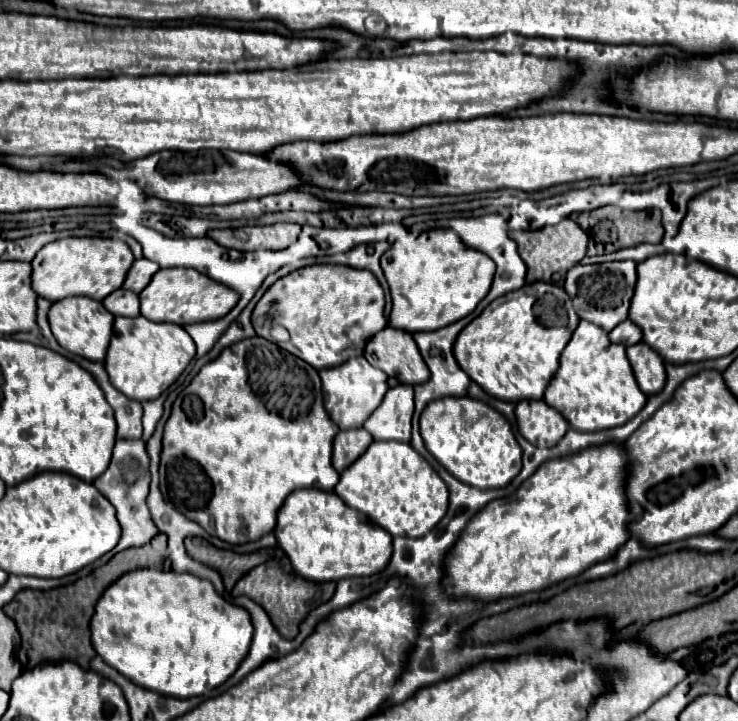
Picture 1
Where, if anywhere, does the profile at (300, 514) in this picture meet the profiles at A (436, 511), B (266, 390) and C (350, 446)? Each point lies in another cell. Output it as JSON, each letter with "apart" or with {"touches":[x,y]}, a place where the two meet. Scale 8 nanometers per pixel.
{"A":{"touches":[363,513]},"B":{"touches":[292,492]},"C":"apart"}

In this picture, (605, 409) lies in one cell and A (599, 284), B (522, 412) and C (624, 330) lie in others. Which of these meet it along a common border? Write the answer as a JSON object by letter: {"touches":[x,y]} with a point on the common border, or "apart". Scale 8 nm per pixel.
{"A":{"touches":[595,324]},"B":{"touches":[557,411]},"C":{"touches":[614,341]}}

